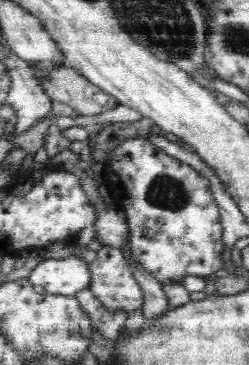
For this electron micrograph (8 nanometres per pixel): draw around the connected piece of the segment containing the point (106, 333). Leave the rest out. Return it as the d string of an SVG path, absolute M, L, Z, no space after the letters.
M89 287L77 291L75 298L79 301L79 306L84 313L92 320L93 328L98 330L105 340L114 341L121 334L128 319L128 313L124 310L108 311Z

